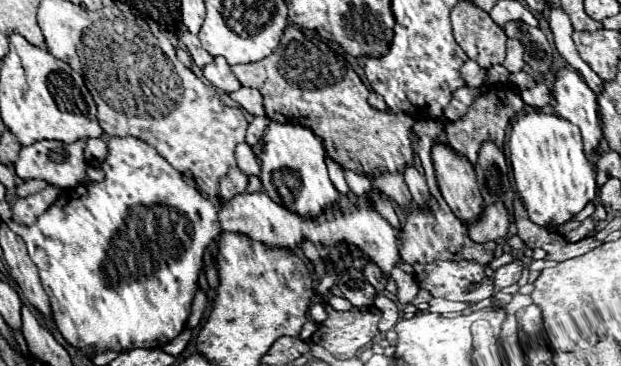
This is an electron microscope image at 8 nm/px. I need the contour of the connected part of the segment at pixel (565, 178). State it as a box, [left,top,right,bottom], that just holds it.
[509,112,597,228]

